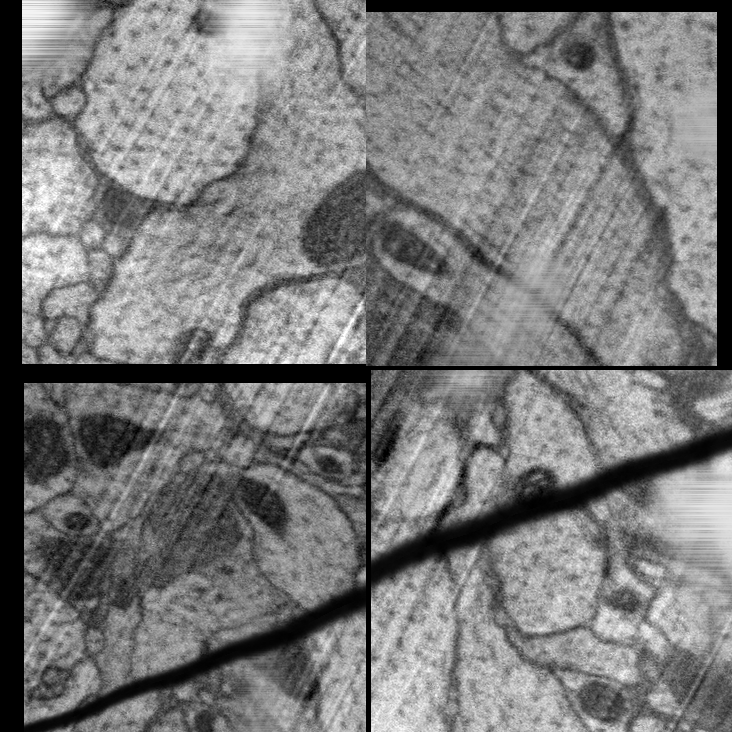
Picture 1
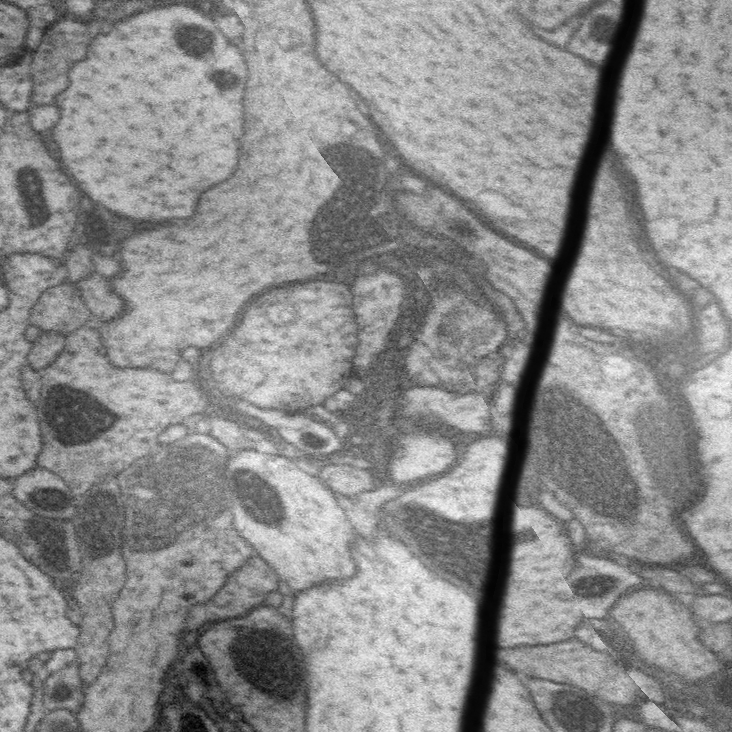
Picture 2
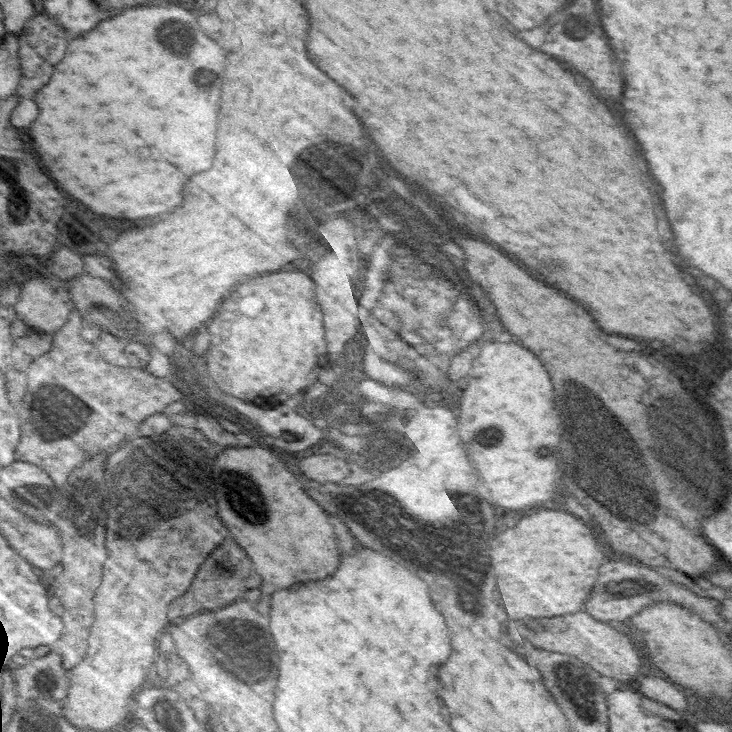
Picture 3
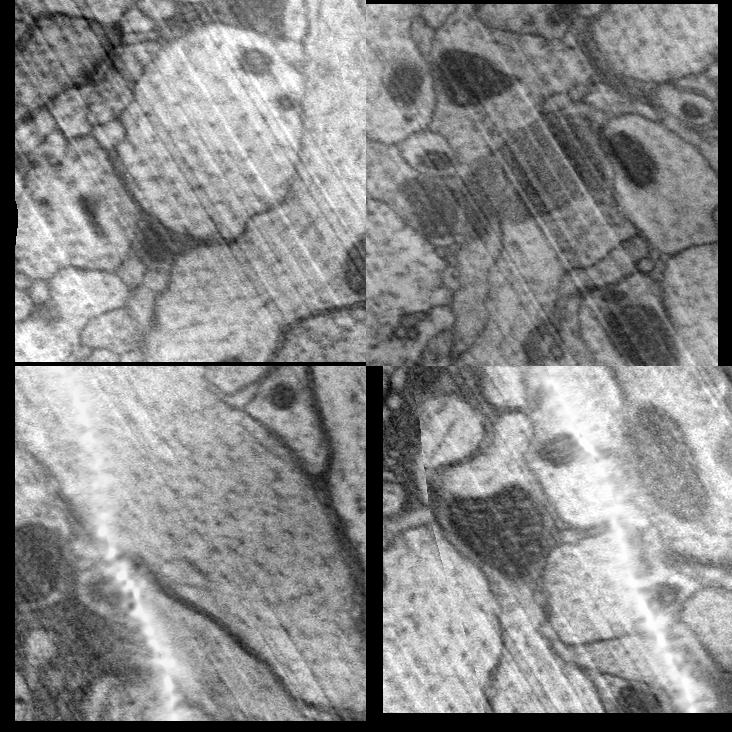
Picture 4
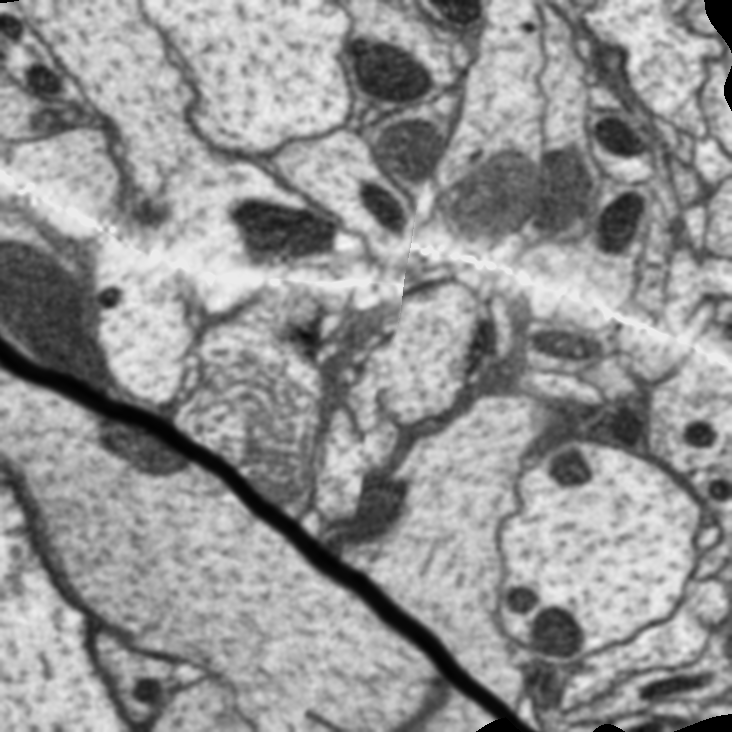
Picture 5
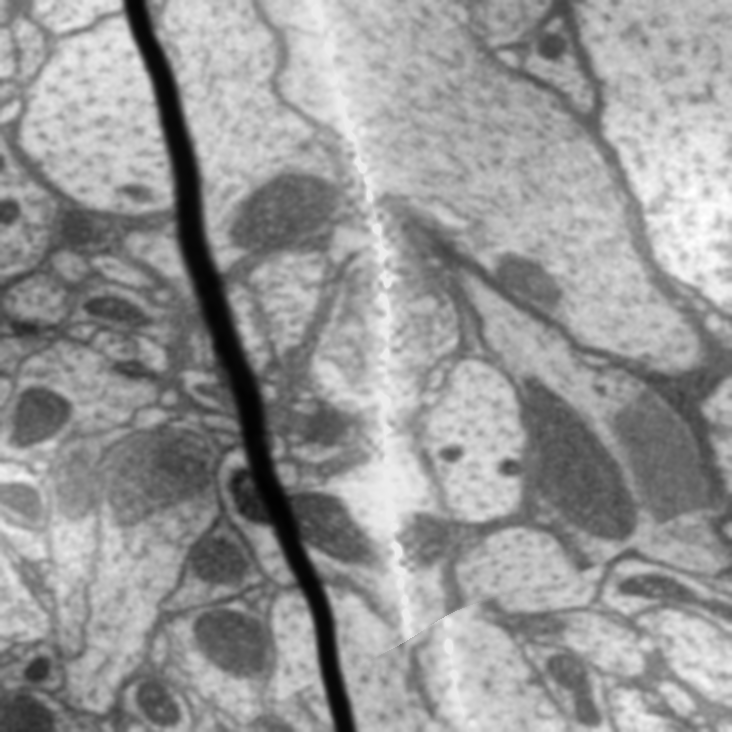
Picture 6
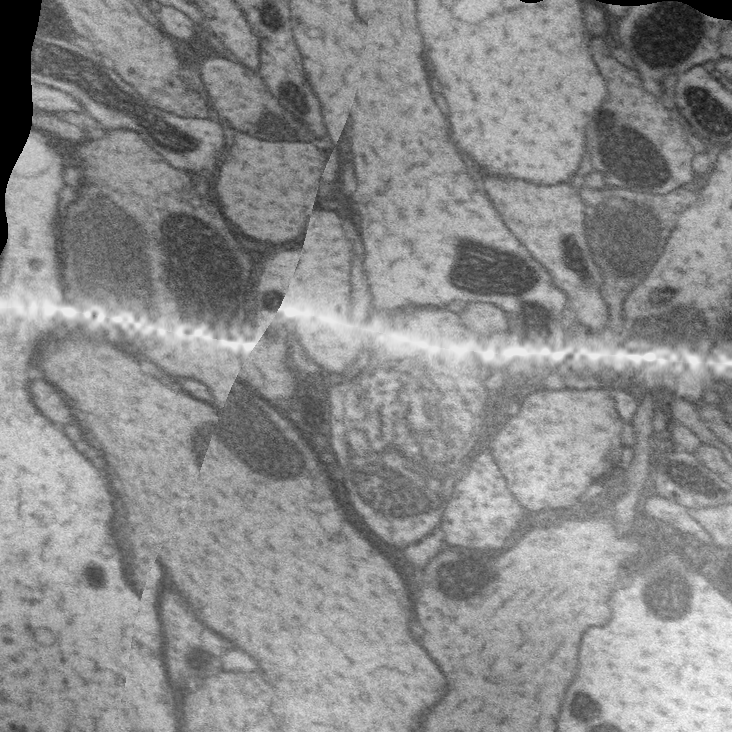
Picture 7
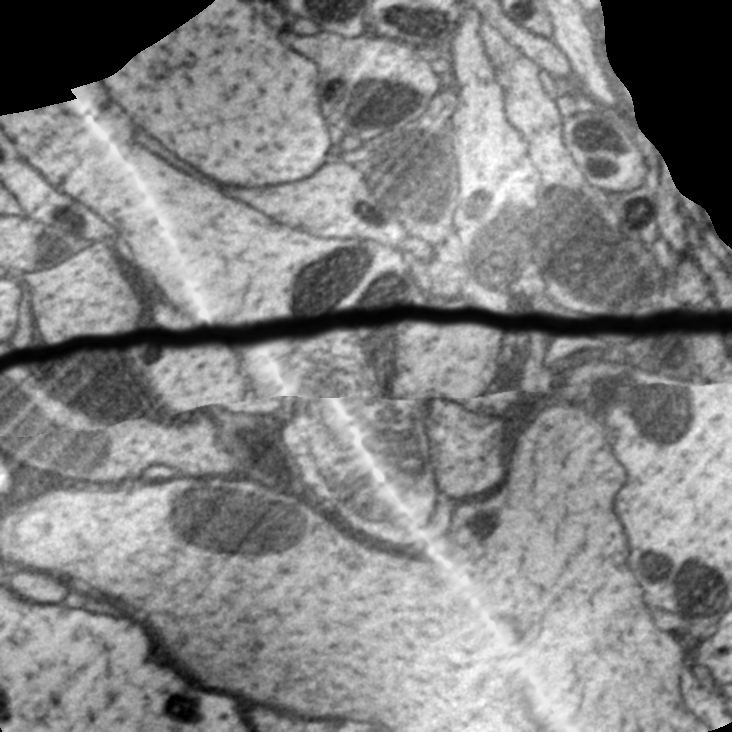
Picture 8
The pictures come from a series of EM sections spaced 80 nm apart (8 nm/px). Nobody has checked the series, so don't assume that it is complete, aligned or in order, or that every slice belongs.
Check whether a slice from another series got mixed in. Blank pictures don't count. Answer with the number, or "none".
none

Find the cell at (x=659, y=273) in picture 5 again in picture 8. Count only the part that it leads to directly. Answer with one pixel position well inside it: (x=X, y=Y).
(x=691, y=285)

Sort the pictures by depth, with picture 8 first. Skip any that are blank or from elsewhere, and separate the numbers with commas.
8, 7, 5, 6, 3, 2, 4, 1

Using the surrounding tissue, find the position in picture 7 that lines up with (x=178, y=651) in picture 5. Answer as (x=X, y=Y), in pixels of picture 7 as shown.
(x=232, y=636)

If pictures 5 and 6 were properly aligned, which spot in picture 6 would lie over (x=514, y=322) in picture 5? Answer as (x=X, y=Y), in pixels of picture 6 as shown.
(x=176, y=343)

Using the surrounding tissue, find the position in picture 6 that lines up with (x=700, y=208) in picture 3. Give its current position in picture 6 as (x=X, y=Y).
(x=678, y=224)

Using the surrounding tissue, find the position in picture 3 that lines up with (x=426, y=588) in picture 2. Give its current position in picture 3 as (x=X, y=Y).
(x=395, y=580)

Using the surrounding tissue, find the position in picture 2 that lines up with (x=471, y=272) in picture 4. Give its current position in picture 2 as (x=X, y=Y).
(x=99, y=612)

